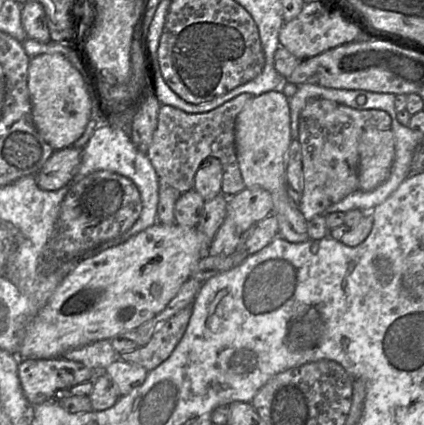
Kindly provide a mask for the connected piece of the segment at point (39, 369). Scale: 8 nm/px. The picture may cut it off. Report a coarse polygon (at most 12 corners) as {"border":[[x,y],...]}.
{"border":[[63,357],[20,359],[30,405],[93,381],[97,372]]}

